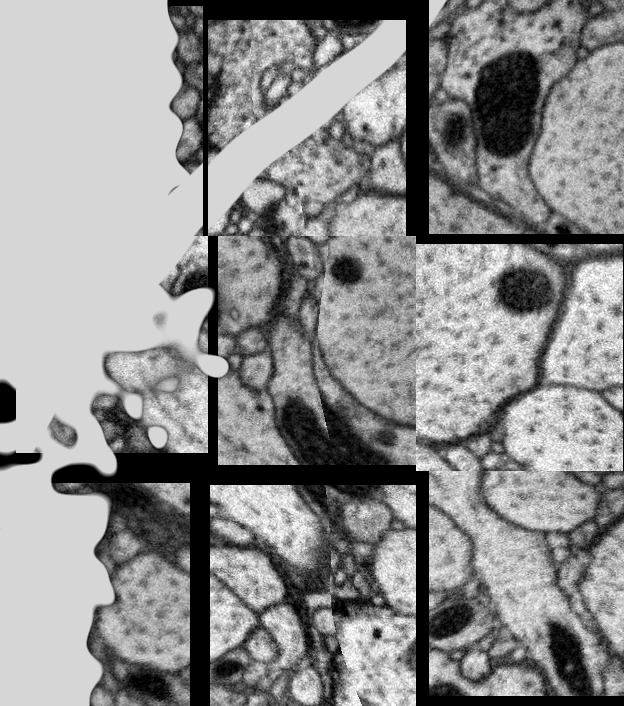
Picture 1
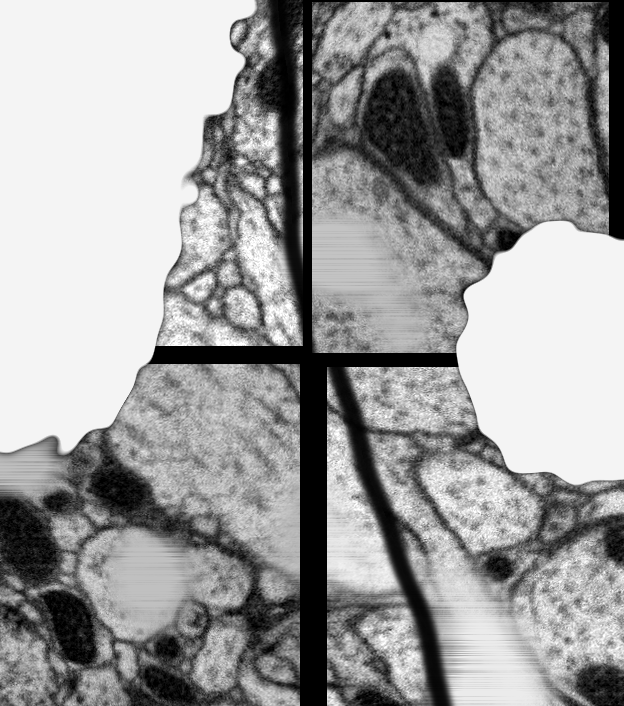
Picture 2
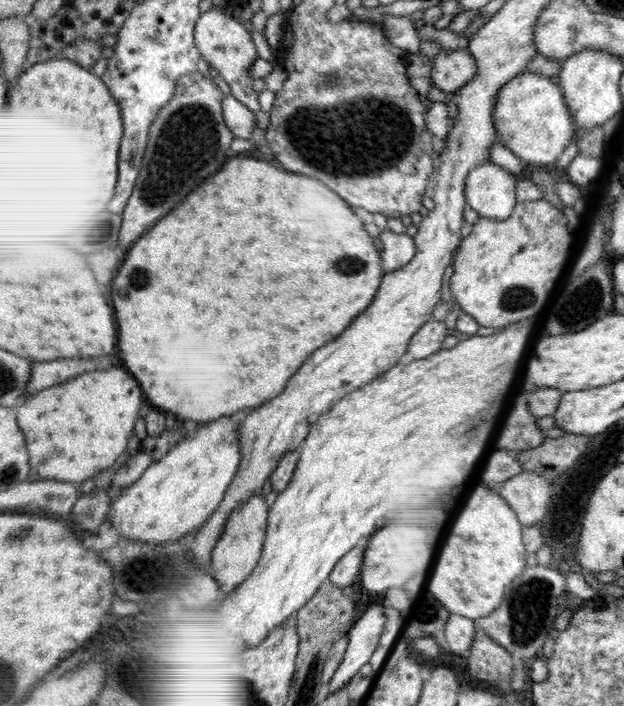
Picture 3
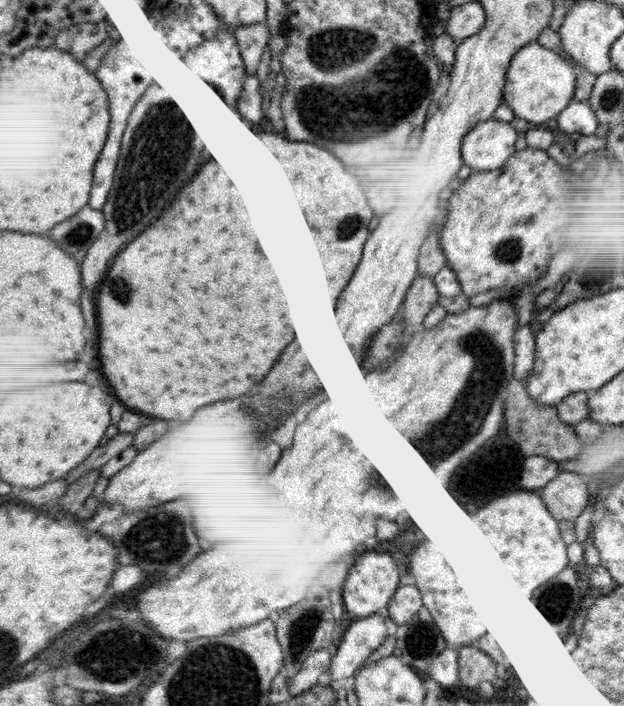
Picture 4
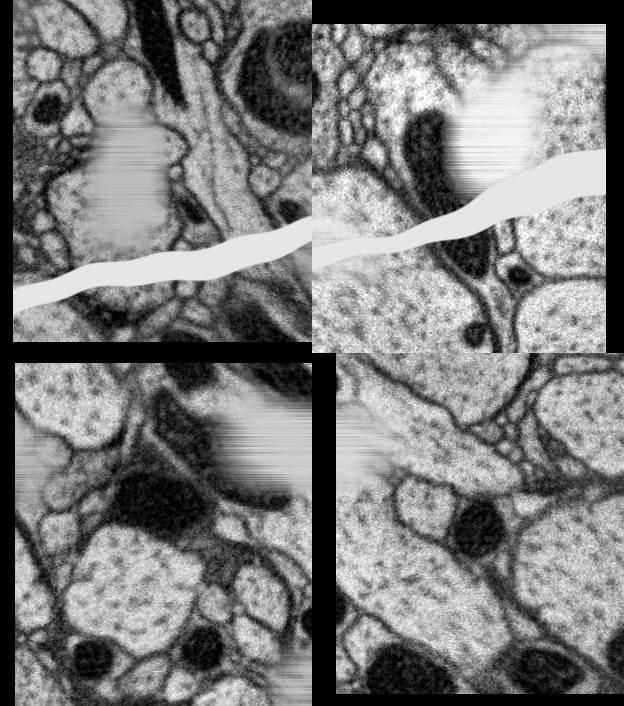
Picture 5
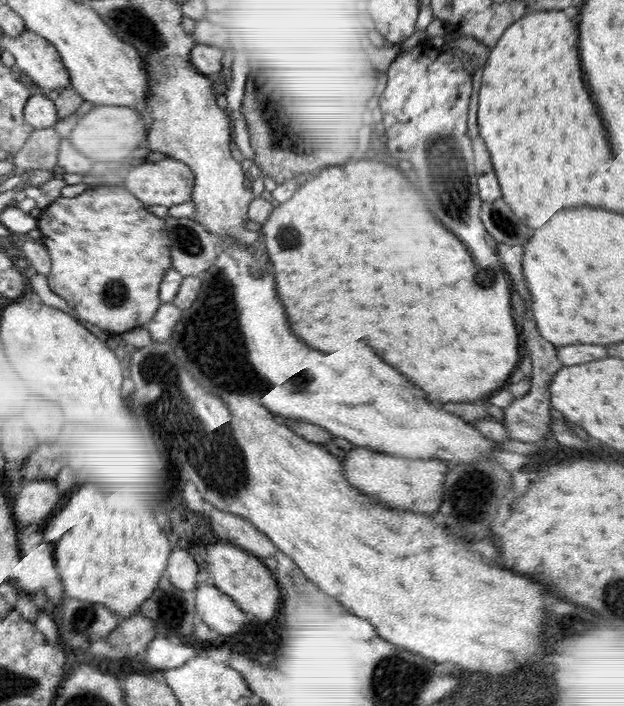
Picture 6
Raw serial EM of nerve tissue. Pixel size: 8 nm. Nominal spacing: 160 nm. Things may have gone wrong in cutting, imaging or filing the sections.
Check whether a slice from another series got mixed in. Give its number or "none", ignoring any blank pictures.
none

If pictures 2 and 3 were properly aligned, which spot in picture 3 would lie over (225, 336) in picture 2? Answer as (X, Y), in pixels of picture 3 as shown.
(432, 364)

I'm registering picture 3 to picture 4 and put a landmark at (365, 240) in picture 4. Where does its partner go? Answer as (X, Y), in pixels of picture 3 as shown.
(383, 275)

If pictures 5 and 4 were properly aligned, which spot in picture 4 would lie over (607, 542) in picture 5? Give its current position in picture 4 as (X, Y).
(28, 541)

